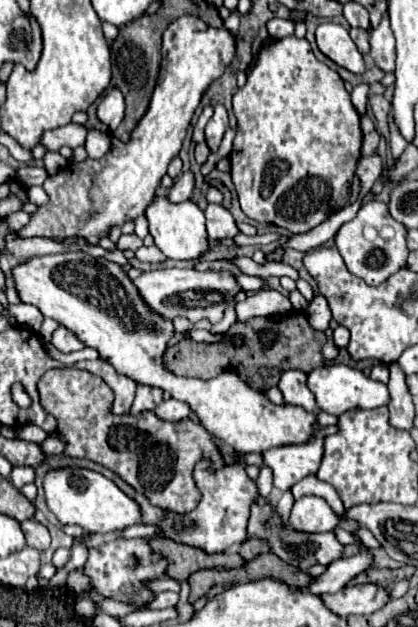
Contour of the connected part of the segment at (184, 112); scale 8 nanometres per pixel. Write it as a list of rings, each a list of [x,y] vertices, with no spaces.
[[[180,16],[170,22],[162,36],[164,65],[160,67],[152,102],[134,128],[130,142],[122,144],[114,138],[114,148],[100,160],[86,158],[50,176],[44,182],[50,200],[32,214],[30,224],[20,230],[20,236],[84,236],[90,244],[98,244],[98,238],[106,236],[110,226],[140,216],[152,202],[170,160],[178,156],[204,92],[232,64],[236,44],[236,34],[226,28],[212,28],[198,16]]]

